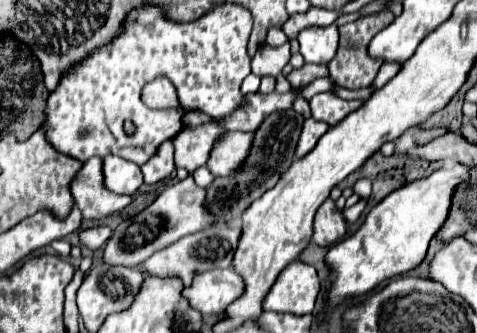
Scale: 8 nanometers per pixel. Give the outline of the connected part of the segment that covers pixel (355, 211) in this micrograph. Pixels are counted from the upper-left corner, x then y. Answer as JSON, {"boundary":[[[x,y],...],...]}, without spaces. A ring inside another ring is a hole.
{"boundary":[[[368,199],[360,200],[354,206],[352,206],[350,208],[344,208],[343,215],[345,216],[345,219],[348,222],[349,222],[349,219],[354,220],[354,221],[358,220],[359,217],[361,216],[362,212],[365,209],[367,202],[368,202]]]}

